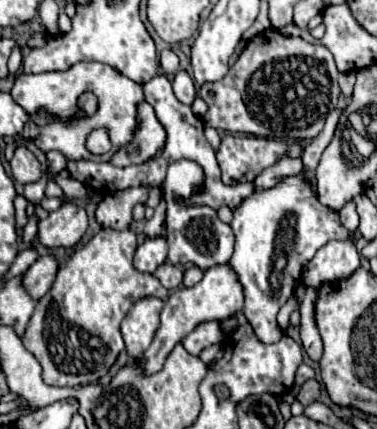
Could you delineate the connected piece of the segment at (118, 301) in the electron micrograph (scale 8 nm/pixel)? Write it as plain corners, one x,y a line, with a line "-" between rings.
104,227
58,269
52,289
36,303
32,321
28,321
28,329
24,331
24,337
22,337
24,347
42,365
42,379
46,385
78,387
78,385
96,383
102,375
108,373
118,353
124,349
120,323
128,313
128,309
132,307
132,303
148,295
158,297
162,301
168,297
168,290
160,285
160,281
154,275
138,273
132,267
134,251
136,251
136,233
130,227
122,231

